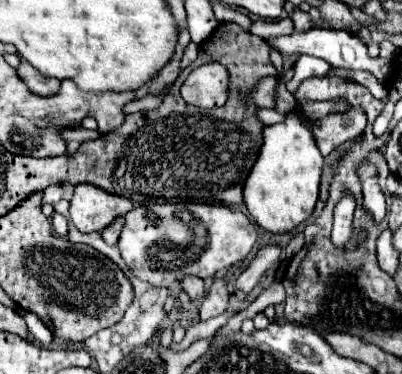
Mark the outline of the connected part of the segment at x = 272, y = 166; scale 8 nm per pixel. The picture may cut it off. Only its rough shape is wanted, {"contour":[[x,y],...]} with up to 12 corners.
{"contour":[[295,112],[263,128],[243,198],[267,232],[315,208],[323,156]]}

